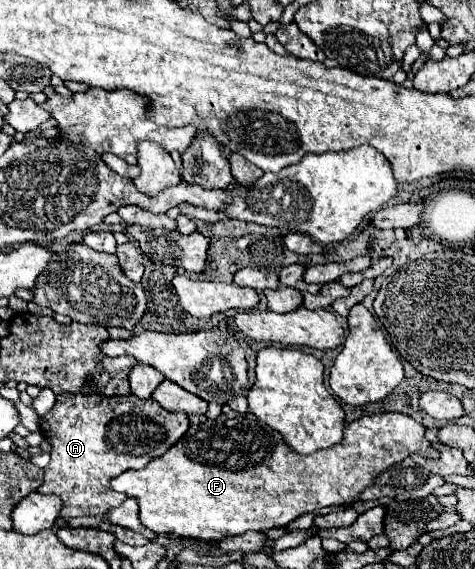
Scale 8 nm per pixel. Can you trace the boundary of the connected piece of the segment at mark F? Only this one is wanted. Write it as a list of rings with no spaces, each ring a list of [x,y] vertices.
[[[229,412],[229,414],[219,414],[219,418],[215,420],[205,420],[203,424],[199,426],[189,426],[191,430],[191,456],[187,456],[187,444],[175,444],[171,446],[163,456],[159,458],[153,458],[145,468],[141,470],[125,470],[123,474],[119,474],[117,478],[111,480],[111,490],[115,492],[123,492],[125,496],[129,498],[135,498],[137,504],[139,504],[139,520],[141,524],[155,532],[155,534],[175,534],[175,536],[181,536],[181,538],[201,538],[201,540],[211,540],[211,538],[219,538],[219,536],[235,536],[235,534],[243,534],[247,530],[271,530],[271,528],[283,528],[287,526],[289,522],[293,522],[295,518],[303,516],[303,514],[311,514],[315,510],[321,510],[321,508],[329,508],[329,506],[335,506],[335,504],[351,504],[359,498],[359,492],[363,492],[363,488],[367,488],[367,484],[371,484],[371,480],[383,472],[383,468],[391,468],[391,464],[407,458],[409,454],[417,452],[425,458],[435,458],[437,452],[435,448],[425,440],[423,432],[425,428],[415,422],[411,416],[405,416],[405,414],[397,414],[397,412],[385,412],[385,414],[373,414],[373,416],[363,416],[359,420],[353,420],[351,424],[345,426],[345,436],[339,444],[335,446],[329,446],[329,448],[323,448],[323,450],[317,450],[309,456],[303,456],[303,454],[297,454],[293,452],[291,448],[287,448],[287,444],[281,440],[279,432],[275,432],[273,428],[269,428],[267,424],[263,424],[261,420],[257,420],[251,412],[245,412],[245,414],[239,414],[239,412]]]

